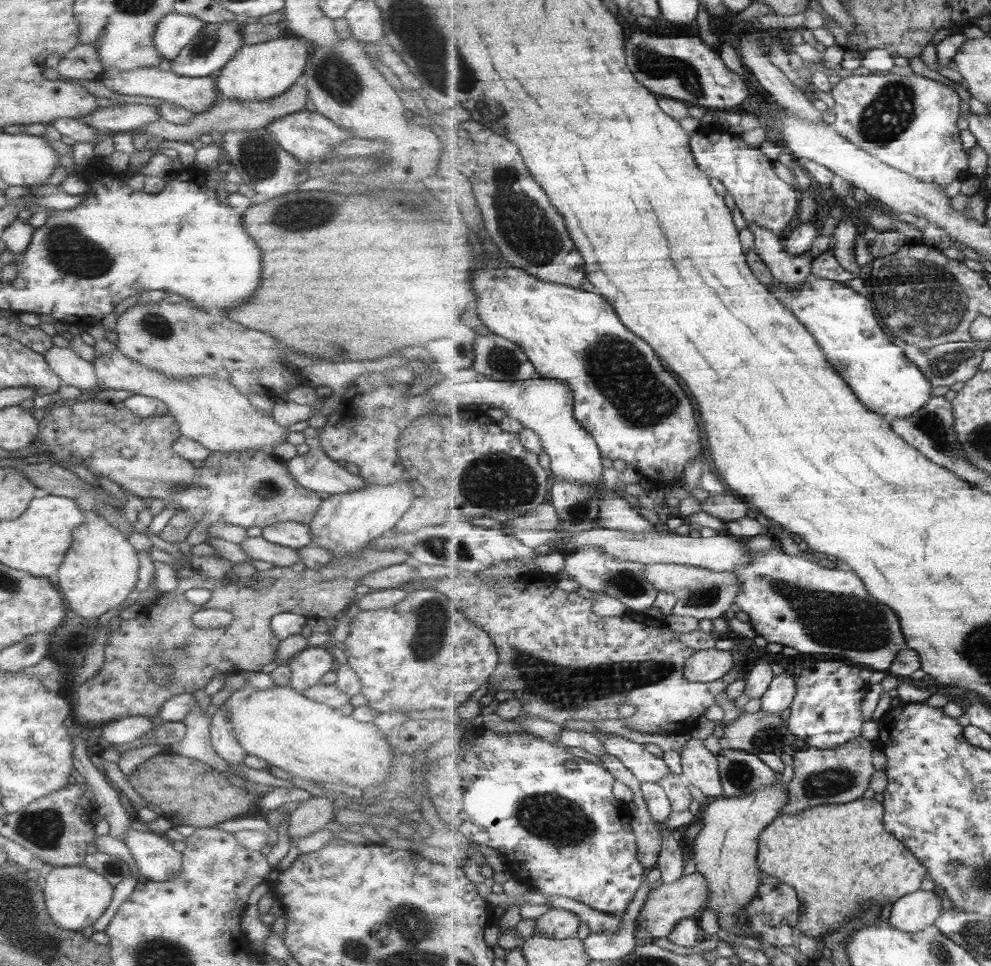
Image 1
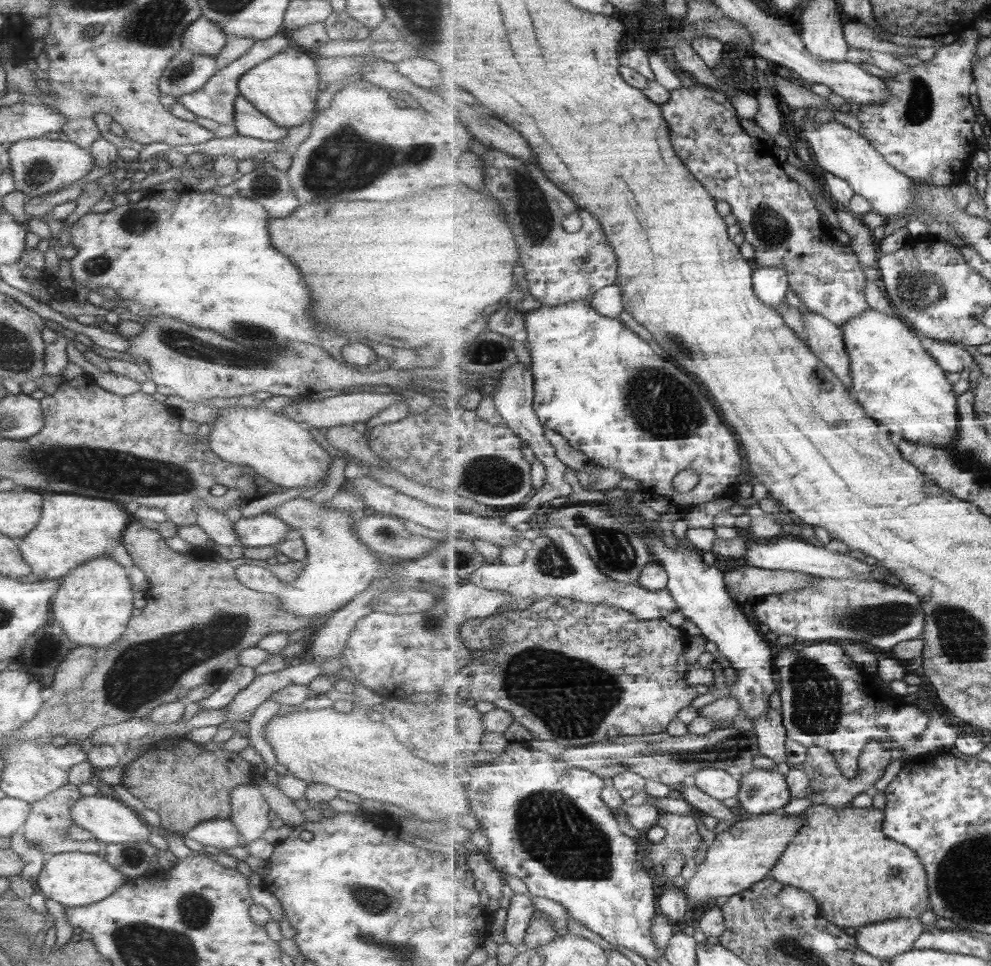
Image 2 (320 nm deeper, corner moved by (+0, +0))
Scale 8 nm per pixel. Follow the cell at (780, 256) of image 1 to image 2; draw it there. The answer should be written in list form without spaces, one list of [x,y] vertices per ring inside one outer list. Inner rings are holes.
[[[801,307],[809,336],[808,346],[842,380],[849,391],[854,388],[851,359],[841,328],[828,318]]]

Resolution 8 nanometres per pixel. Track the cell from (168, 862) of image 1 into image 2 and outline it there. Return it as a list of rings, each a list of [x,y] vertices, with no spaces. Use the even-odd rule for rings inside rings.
[[[79,795],[68,808],[69,816],[73,825],[89,832],[95,841],[101,841],[107,844],[119,844],[127,842],[147,842],[149,832],[146,823],[138,812],[131,810],[120,800],[97,796]]]

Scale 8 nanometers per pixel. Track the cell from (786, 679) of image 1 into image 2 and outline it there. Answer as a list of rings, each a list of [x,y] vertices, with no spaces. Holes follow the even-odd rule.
[[[771,708],[763,717],[757,717],[752,722],[761,753],[775,760],[777,764],[787,764],[788,759],[785,742],[790,738],[784,720],[782,710]]]

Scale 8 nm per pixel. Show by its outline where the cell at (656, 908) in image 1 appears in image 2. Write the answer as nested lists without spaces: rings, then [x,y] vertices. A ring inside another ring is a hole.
[[[783,812],[751,815],[747,820],[737,821],[719,833],[707,851],[697,860],[697,871],[683,886],[691,909],[704,905],[709,899],[729,898],[748,890],[755,883],[772,876],[773,867],[788,846],[805,826],[803,813],[787,816]]]

